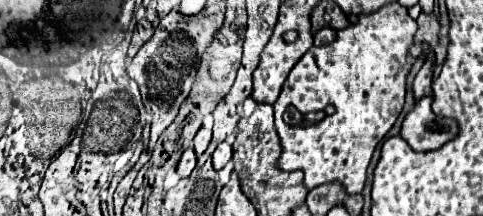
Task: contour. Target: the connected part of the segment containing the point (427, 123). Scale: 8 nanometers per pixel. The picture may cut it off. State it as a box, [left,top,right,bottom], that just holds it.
[400,96,458,152]

